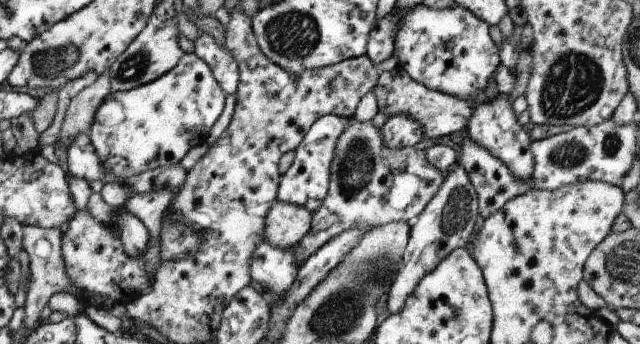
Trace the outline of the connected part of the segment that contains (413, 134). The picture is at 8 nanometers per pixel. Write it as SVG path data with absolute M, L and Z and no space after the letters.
M406 114L387 117L379 130L382 145L386 145L388 149L410 147L423 138L418 121L413 117L406 117Z

